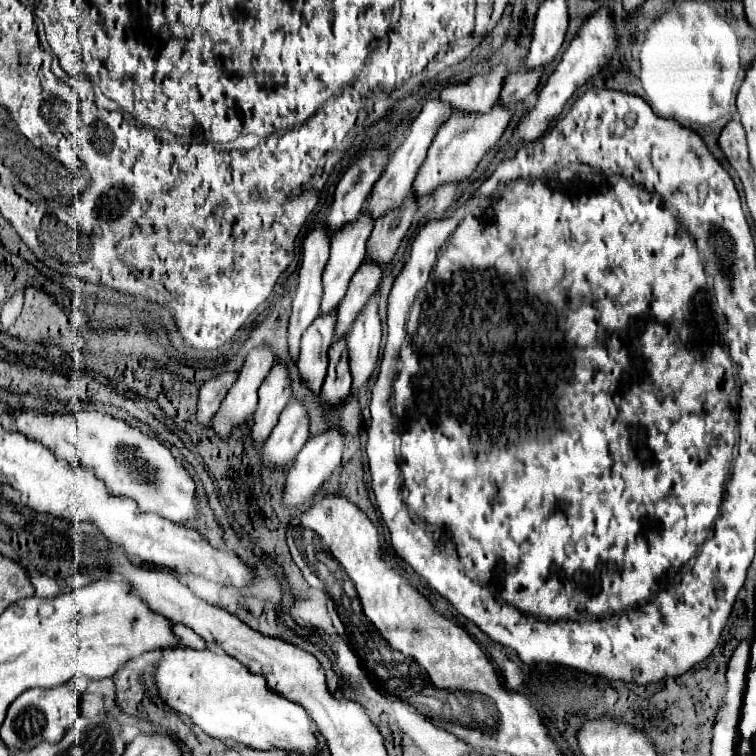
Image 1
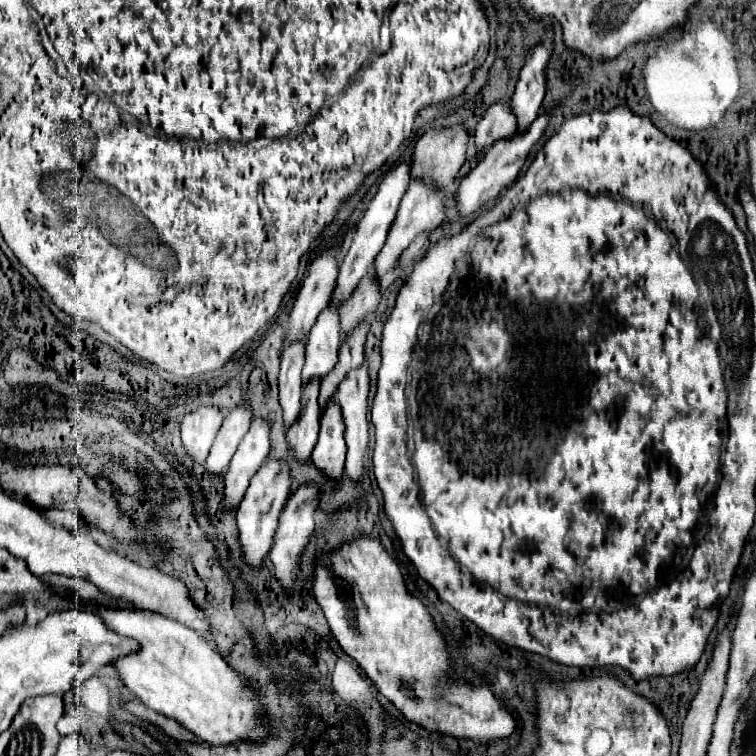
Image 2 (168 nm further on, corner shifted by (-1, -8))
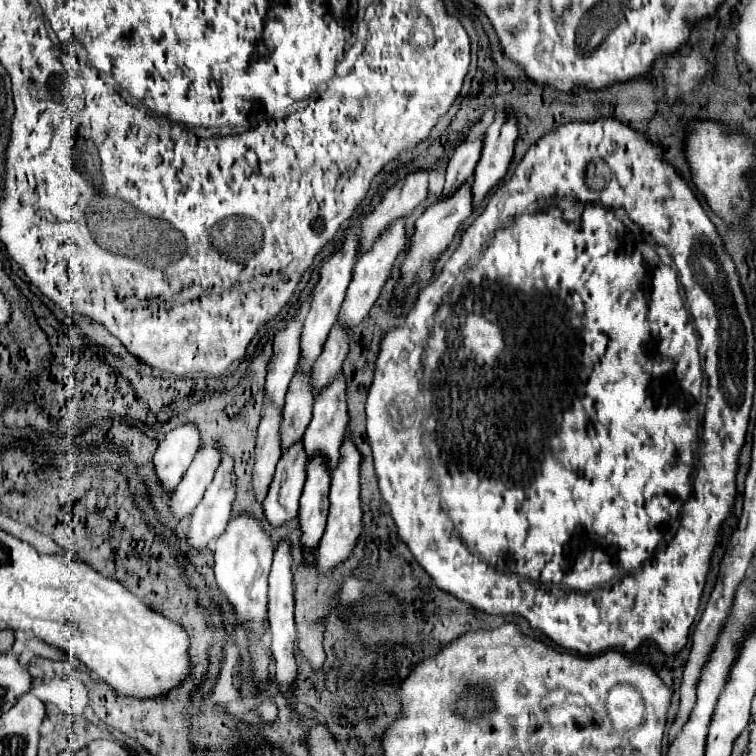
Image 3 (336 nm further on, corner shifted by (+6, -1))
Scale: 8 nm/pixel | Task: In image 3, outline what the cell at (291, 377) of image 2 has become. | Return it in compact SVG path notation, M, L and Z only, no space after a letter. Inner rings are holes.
M265 405L263 417L257 429L255 465L253 465L253 481L251 481L253 495L259 503L263 503L263 497L269 491L269 481L273 481L275 465L281 457L279 425L281 425L281 413L273 409L273 405Z

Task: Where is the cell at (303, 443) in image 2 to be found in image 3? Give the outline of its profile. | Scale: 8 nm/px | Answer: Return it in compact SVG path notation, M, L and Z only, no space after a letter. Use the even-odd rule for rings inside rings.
M299 441L281 455L273 483L263 501L265 519L273 527L281 527L297 517L303 483L305 483L305 451L303 443Z

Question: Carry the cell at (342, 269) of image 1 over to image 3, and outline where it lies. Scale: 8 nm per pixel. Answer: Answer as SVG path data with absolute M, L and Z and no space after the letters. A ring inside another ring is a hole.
M295 373L283 409L281 421L281 451L295 445L305 435L305 429L311 421L313 409L313 389L311 389L311 375Z

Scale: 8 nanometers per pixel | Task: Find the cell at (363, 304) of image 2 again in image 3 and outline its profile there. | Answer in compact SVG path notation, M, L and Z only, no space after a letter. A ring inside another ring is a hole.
M335 325L323 347L323 353L319 355L319 359L313 365L311 385L313 385L315 395L325 385L329 385L329 381L333 381L333 377L337 377L337 373L341 373L341 365L343 365L347 351L349 351L349 333L345 329L341 329L339 325Z

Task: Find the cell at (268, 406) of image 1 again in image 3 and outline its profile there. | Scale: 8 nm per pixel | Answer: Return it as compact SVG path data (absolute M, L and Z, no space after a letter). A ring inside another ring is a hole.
M225 457L191 517L191 525L187 529L189 549L201 551L205 547L213 547L215 539L225 531L225 525L229 523L233 499L235 499L233 459Z

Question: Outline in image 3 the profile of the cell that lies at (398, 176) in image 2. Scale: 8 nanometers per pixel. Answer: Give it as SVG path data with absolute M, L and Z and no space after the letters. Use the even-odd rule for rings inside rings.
M359 227L355 229L349 229L347 231L347 237L345 237L345 243L341 249L337 249L325 263L323 267L319 269L319 281L313 289L313 295L311 295L311 305L309 305L309 311L303 319L303 331L301 331L301 357L299 357L299 367L303 373L311 373L311 365L313 361L321 355L323 351L323 345L329 337L329 331L331 327L335 325L337 321L337 313L341 309L341 303L345 299L345 291L347 291L347 285L351 281L351 271L353 271L353 265L357 261L357 239L359 239Z

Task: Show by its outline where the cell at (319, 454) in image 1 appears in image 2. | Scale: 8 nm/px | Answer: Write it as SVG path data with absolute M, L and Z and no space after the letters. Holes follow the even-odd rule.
M306 482L306 484L300 484L288 498L282 514L280 514L280 520L278 520L278 530L276 530L276 540L274 540L274 546L270 550L270 562L274 566L274 572L276 572L276 578L280 580L280 584L284 586L286 592L292 592L294 588L294 570L298 570L298 560L300 560L300 554L302 550L306 548L310 536L314 534L314 514L318 510L318 500L320 500L320 490L316 484L312 482Z

